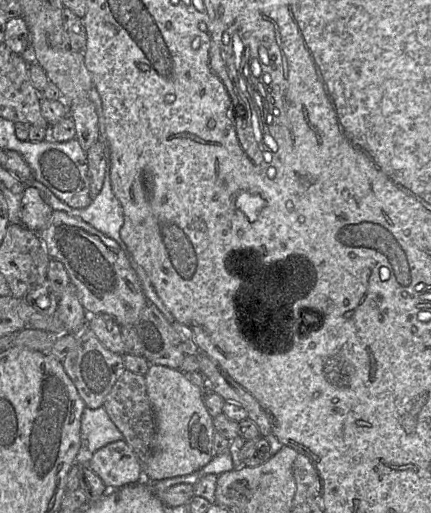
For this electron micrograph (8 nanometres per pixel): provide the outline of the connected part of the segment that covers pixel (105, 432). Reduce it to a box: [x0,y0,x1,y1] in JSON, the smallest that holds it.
[74,406,124,465]

